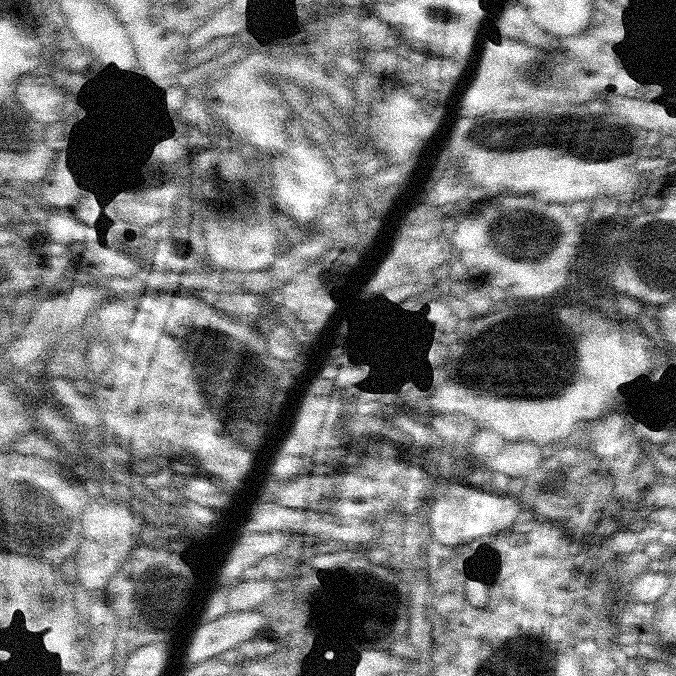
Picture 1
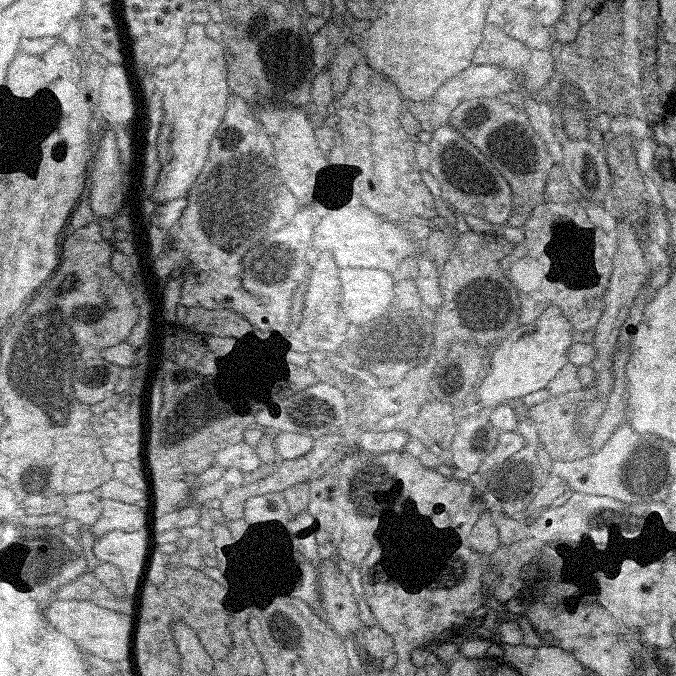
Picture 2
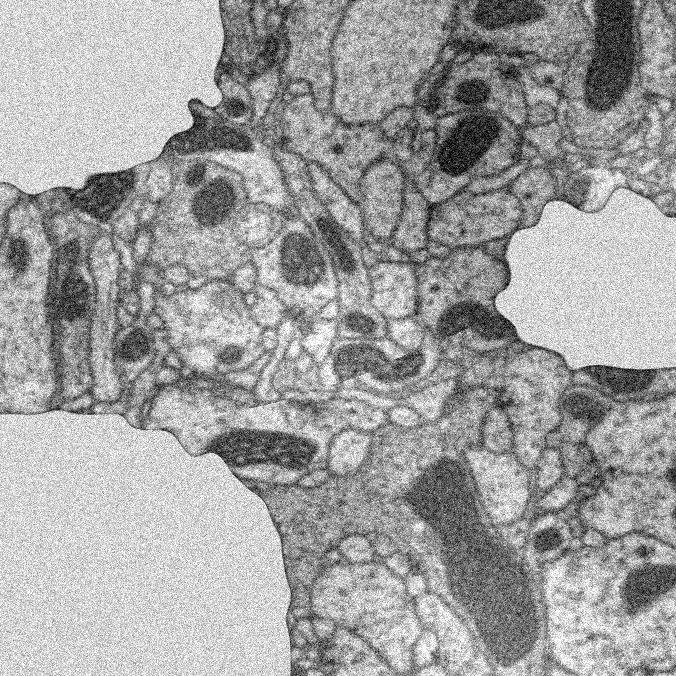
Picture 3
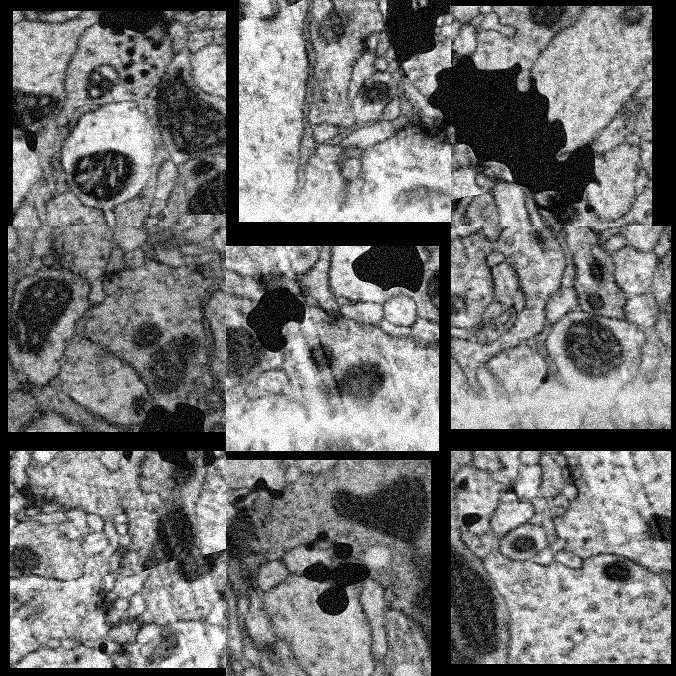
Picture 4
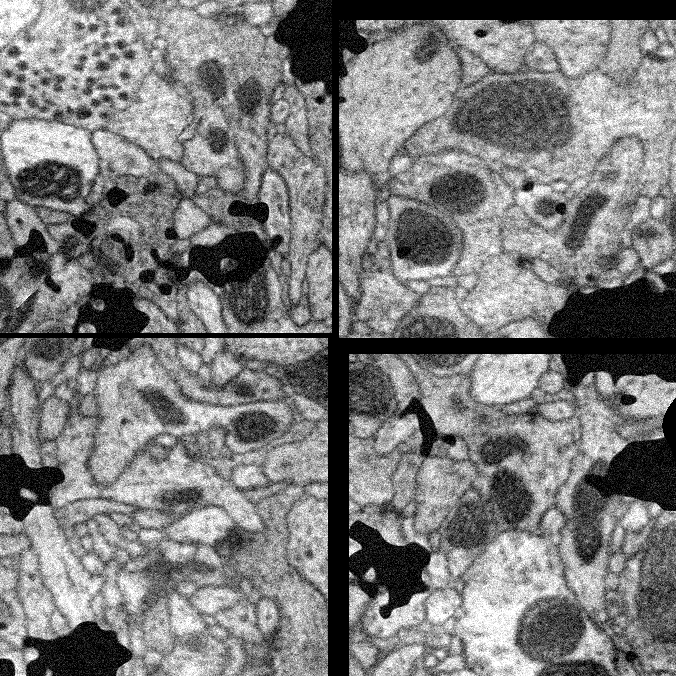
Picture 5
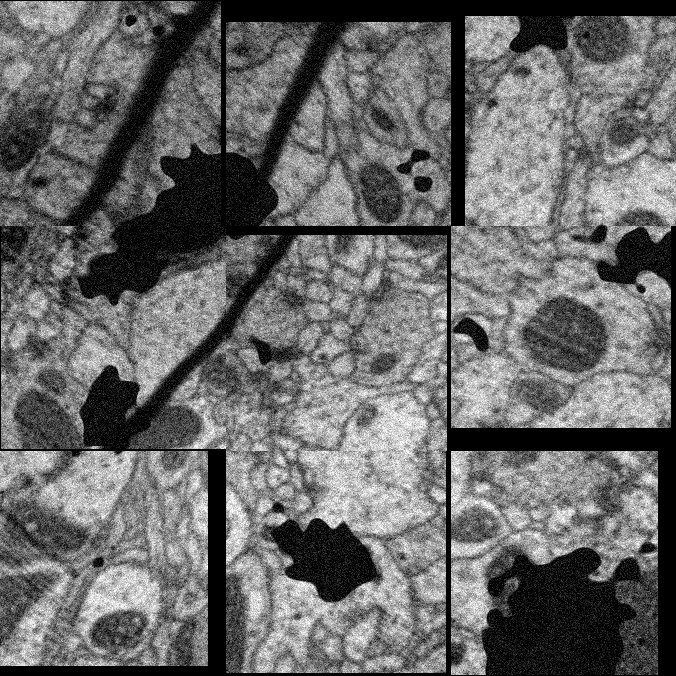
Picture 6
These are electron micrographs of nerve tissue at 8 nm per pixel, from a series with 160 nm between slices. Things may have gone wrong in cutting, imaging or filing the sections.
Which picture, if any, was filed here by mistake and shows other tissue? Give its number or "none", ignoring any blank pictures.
1

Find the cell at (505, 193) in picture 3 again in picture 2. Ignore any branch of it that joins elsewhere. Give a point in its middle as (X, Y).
(365, 239)

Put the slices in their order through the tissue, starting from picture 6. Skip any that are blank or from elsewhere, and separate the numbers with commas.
6, 4, 3, 5, 2

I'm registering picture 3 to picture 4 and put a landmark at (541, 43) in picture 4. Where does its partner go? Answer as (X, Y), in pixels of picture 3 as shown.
(336, 33)

